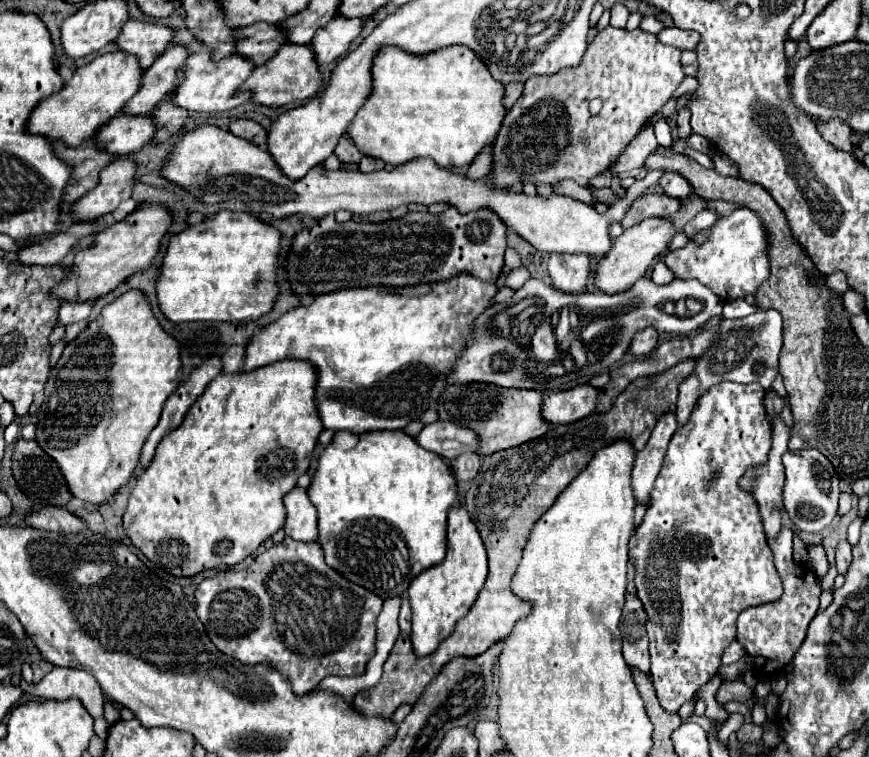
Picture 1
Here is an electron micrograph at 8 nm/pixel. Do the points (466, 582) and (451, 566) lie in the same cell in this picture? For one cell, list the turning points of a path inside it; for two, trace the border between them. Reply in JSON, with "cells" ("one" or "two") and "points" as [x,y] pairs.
{"cells":"one","points":[[461,572]]}

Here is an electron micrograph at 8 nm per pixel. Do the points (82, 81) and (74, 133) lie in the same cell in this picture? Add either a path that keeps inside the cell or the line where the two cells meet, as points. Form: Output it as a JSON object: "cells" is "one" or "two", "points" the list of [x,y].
{"cells":"one","points":[[70,107]]}

